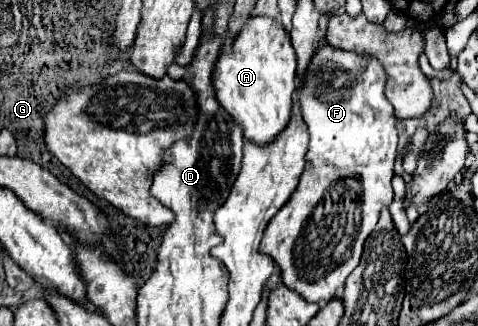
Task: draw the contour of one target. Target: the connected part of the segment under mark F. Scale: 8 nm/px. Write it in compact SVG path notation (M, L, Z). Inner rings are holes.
M319 46L319 52L313 56L313 62L309 64L309 74L307 74L307 82L305 82L305 90L301 90L299 94L299 100L301 100L301 112L303 112L303 120L307 124L307 130L309 130L309 152L305 156L307 160L307 166L305 166L305 172L299 180L299 186L295 188L295 192L291 194L289 202L275 214L275 218L269 222L267 230L265 230L265 236L261 240L261 252L263 254L269 254L275 262L275 266L281 270L281 282L289 288L289 290L295 290L297 294L301 294L307 302L329 302L331 298L335 298L337 294L341 294L343 290L343 284L347 280L347 276L357 268L359 264L359 258L363 254L363 244L367 240L367 236L375 230L377 226L377 220L379 220L379 212L383 206L389 206L393 202L393 188L391 188L391 178L393 178L393 164L395 164L395 154L397 154L397 142L399 142L399 136L397 136L397 118L393 116L393 106L389 104L389 100L385 98L383 94L385 90L385 72L381 68L381 64L375 60L375 58L363 58L363 56L357 56L355 52L343 52L343 50L333 50L329 46Z

